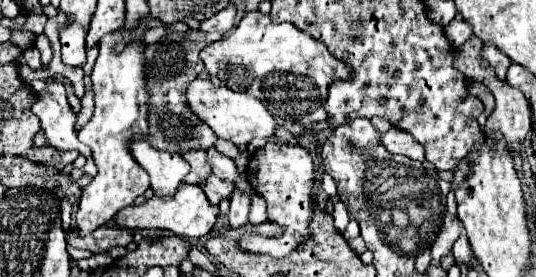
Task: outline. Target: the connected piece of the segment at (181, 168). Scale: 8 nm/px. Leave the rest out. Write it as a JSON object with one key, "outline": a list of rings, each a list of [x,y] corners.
{"outline":[[[133,141],[131,153],[137,163],[149,173],[151,189],[157,197],[173,197],[173,193],[177,193],[189,171],[189,165],[181,155],[157,151],[147,141]]]}

